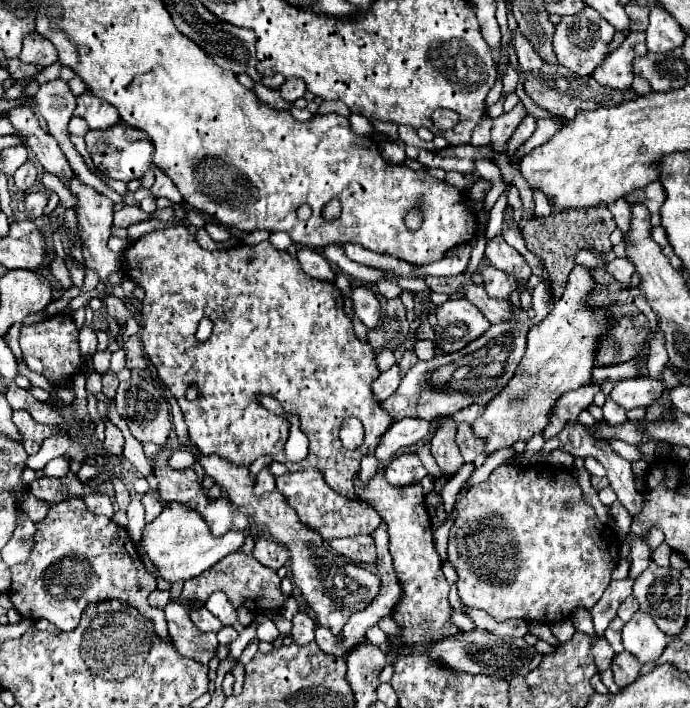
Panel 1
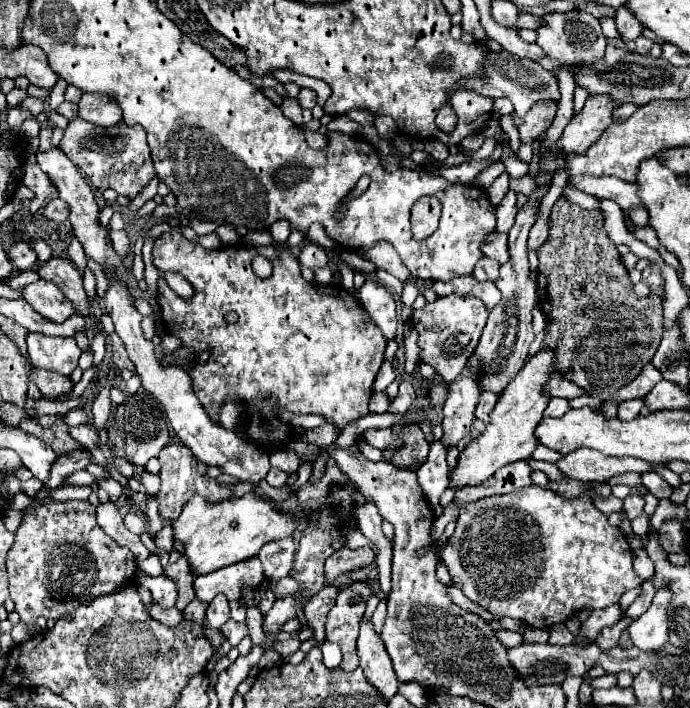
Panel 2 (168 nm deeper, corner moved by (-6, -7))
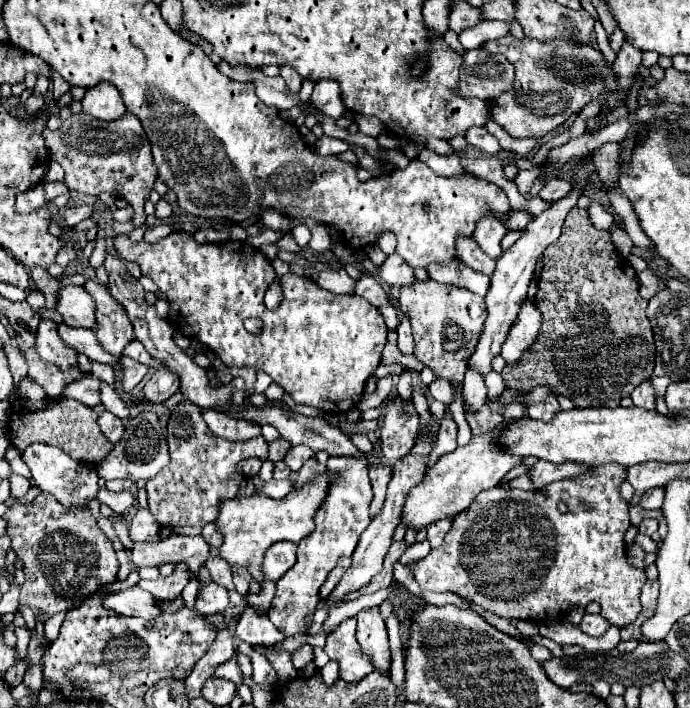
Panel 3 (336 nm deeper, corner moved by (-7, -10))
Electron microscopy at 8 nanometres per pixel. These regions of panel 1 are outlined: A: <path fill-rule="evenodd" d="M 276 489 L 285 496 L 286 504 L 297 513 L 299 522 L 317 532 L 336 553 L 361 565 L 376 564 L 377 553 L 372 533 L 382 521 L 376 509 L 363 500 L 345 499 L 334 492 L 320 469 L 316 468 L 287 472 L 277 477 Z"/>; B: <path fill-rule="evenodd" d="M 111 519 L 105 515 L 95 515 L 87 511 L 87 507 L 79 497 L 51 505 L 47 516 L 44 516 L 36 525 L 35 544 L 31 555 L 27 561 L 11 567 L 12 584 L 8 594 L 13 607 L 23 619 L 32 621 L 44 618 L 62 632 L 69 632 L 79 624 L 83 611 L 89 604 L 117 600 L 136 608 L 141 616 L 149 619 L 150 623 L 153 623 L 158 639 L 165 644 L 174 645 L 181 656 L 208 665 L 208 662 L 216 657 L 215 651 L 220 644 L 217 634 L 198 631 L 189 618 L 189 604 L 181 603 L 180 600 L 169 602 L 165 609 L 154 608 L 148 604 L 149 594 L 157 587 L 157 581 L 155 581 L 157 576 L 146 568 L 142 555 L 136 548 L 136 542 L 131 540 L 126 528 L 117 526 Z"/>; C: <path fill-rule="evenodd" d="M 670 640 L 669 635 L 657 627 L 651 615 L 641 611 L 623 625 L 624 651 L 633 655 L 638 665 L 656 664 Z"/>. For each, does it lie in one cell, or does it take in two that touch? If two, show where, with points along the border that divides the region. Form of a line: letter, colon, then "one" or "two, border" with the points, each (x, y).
A: two, border (371, 534), (336, 537), (328, 542)
B: two, border (164, 609), (168, 633), (172, 637), (174, 644)
C: one

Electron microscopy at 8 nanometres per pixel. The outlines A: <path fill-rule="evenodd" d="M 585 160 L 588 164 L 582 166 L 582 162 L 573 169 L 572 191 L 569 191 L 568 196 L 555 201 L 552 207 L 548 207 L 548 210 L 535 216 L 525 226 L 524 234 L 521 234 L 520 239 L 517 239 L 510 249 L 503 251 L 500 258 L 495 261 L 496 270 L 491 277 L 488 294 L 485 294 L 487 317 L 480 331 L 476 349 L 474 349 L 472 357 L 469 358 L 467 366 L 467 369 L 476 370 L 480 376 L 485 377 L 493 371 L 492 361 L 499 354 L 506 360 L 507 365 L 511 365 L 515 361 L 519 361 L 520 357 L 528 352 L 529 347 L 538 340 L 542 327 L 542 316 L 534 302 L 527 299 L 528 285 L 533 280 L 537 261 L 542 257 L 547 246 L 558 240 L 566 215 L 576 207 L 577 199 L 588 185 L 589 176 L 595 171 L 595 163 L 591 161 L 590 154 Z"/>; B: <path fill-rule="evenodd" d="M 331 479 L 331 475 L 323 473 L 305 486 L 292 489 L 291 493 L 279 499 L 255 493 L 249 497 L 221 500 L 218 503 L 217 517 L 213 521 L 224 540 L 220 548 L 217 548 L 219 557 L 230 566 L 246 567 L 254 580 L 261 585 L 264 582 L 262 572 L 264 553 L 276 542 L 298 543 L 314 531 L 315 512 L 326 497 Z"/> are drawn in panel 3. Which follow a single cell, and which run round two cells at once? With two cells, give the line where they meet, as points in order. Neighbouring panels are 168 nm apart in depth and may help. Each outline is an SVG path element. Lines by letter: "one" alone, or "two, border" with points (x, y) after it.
A: two, border (527, 299), (521, 304), (516, 318), (509, 328), (500, 348), (501, 353)
B: one

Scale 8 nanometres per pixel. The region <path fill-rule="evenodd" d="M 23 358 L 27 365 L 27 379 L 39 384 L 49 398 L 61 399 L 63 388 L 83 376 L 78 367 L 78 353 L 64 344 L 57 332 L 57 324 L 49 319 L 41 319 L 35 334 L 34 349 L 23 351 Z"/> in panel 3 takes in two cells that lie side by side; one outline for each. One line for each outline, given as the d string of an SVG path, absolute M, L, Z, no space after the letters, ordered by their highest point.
M41 319L35 334L34 349L43 362L60 370L78 367L78 353L60 339L57 324L52 320Z
M35 349L23 351L23 358L25 358L25 364L27 365L27 379L32 383L39 384L49 398L61 399L63 388L68 383L76 381L83 376L79 367L60 370L60 368L52 364L43 362L35 352Z

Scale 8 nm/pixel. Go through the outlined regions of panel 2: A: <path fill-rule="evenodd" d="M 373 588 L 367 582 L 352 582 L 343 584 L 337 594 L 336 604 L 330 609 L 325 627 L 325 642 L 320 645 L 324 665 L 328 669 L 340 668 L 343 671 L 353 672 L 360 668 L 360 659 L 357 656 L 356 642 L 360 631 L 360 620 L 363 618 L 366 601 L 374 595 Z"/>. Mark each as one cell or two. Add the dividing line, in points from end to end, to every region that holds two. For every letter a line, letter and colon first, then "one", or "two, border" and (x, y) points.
A: two, border (325, 642), (335, 643), (341, 651), (340, 667)

